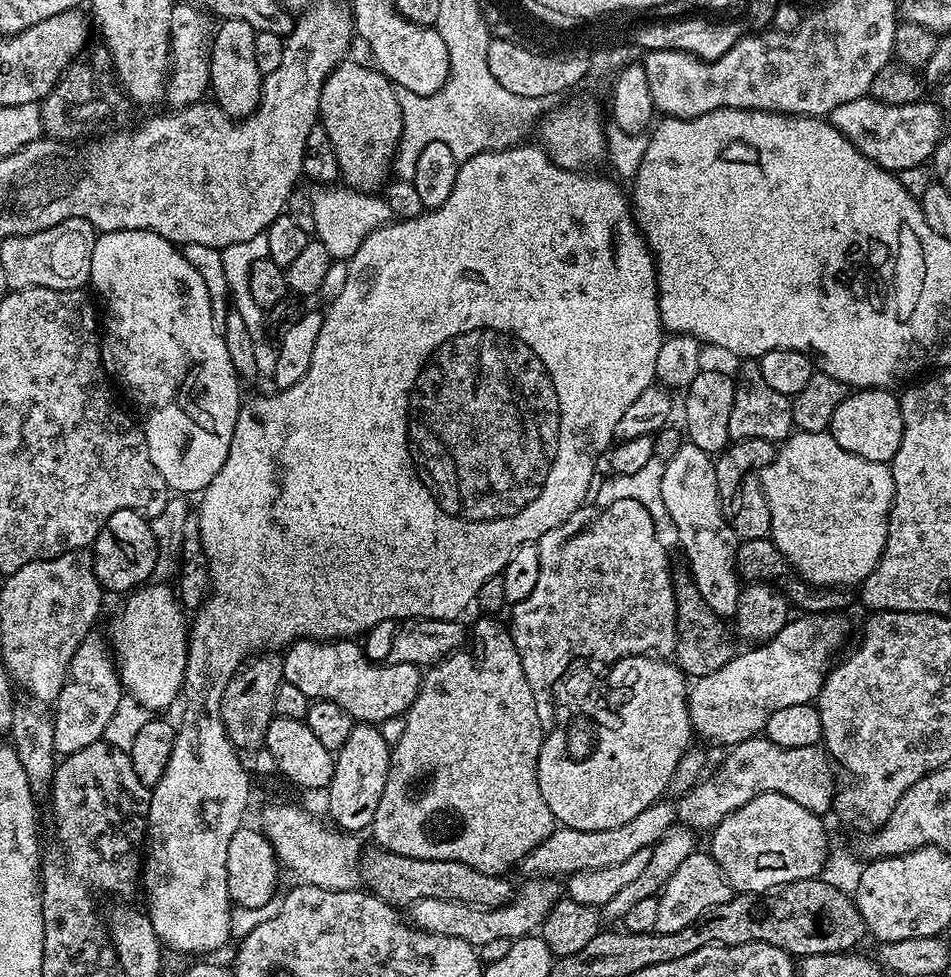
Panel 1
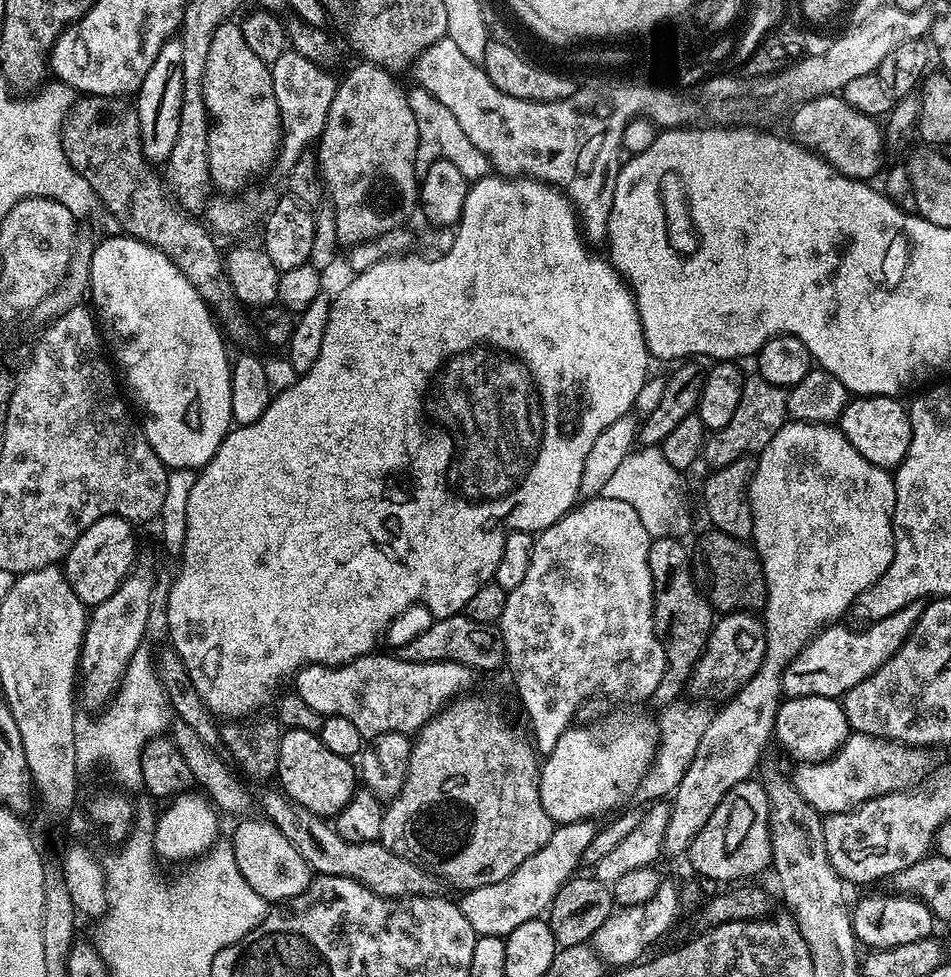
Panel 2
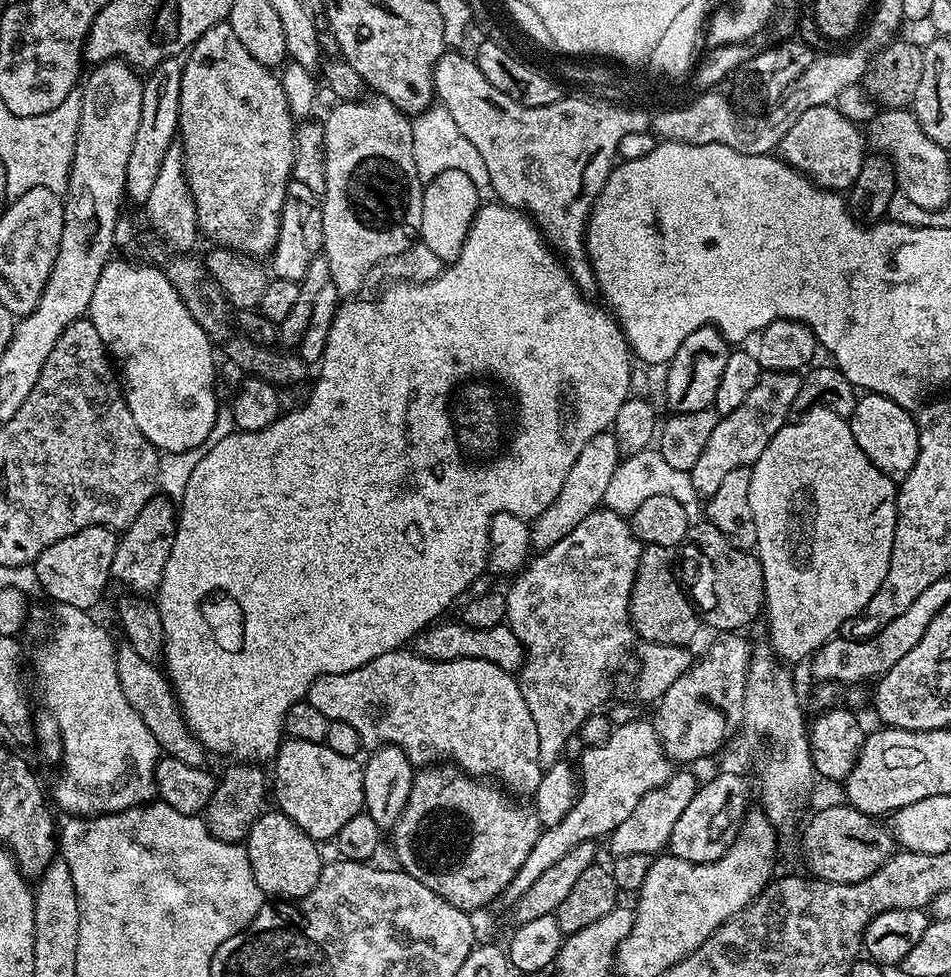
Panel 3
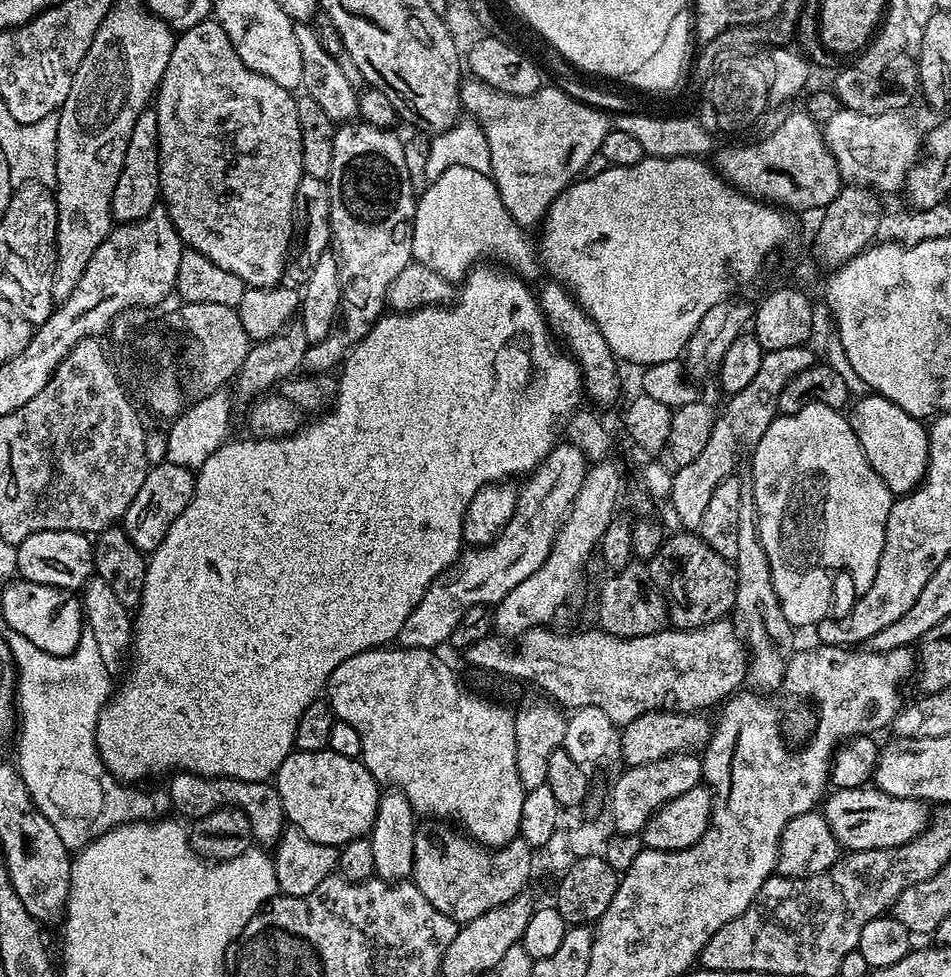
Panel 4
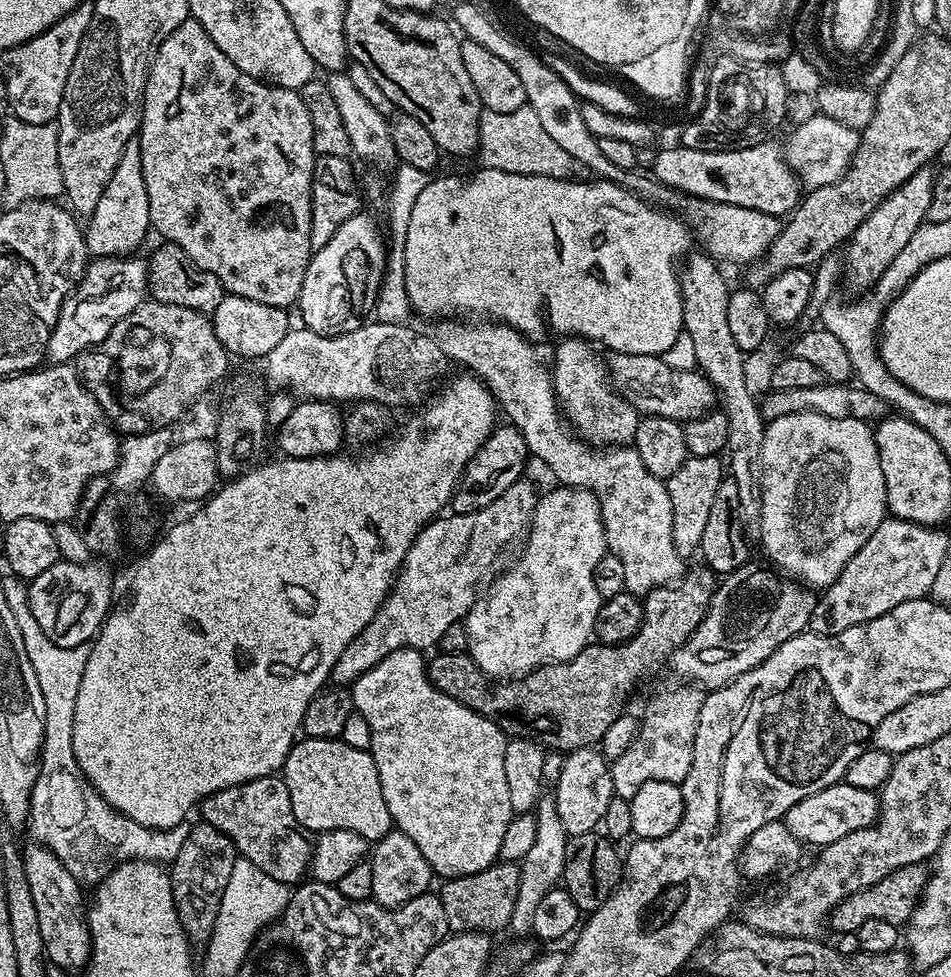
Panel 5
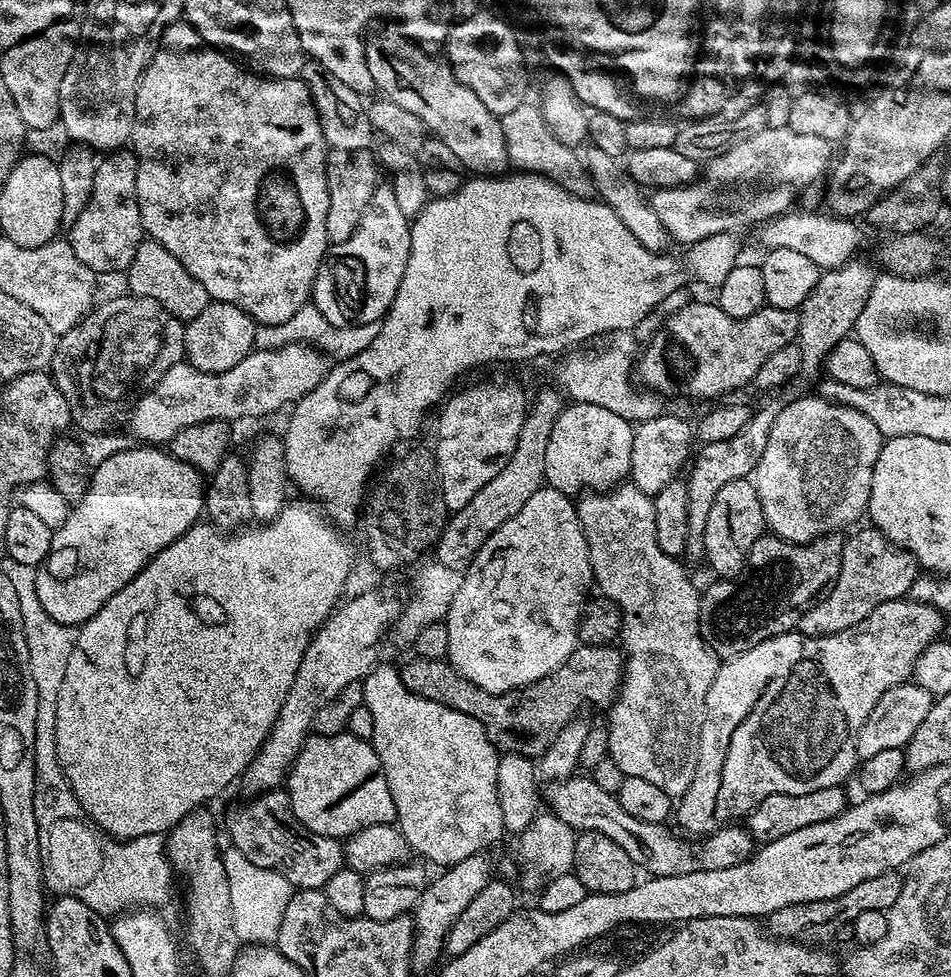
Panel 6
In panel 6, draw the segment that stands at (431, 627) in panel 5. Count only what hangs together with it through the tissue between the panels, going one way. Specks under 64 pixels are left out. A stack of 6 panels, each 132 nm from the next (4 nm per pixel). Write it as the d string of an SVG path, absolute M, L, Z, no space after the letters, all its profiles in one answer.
M364 592L353 600L347 600L312 635L302 666L294 678L294 686L290 686L290 694L286 694L286 702L282 704L266 742L243 774L242 785L248 794L279 789L285 783L304 741L312 732L314 714L318 714L318 710L322 710L322 706L326 706L326 702L330 702L330 698L334 698L342 686L363 681L377 667L376 647L384 631L387 628L389 631L390 626L395 625L402 607L401 601L388 600L384 592Z

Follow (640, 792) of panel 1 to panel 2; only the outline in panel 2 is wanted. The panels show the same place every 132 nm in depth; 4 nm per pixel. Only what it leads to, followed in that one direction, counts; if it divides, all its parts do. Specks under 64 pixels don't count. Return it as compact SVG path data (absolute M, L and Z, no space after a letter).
M640 708L612 712L604 724L593 728L567 728L558 738L558 746L543 757L540 765L540 797L546 814L557 824L591 821L603 812L615 813L635 797L640 783L656 757L660 746L660 726L655 715L647 716Z

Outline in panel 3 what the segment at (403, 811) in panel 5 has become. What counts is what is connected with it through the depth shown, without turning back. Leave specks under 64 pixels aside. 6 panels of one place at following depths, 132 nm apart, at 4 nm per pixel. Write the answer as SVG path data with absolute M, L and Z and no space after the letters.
M397 650L366 662L366 666L358 666L358 670L318 678L310 686L306 699L310 706L322 710L328 720L350 722L358 730L365 749L392 744L404 751L413 766L448 761L473 778L491 778L505 793L516 798L535 797L538 782L544 777L538 758L538 729L534 727L526 698L522 698L519 679L502 670L502 666L494 666L494 662L478 658L427 660L415 651Z

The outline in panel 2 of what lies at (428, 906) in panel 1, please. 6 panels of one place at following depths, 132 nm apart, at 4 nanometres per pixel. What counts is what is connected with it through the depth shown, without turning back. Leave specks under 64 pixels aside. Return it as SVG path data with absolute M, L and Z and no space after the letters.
M579 820L573 824L562 824L553 827L550 842L538 850L538 854L530 854L514 874L502 878L502 882L490 882L490 886L469 888L459 897L458 903L462 914L466 914L466 922L474 926L477 936L502 936L507 938L522 922L541 919L552 907L558 890L566 881L577 875L581 867L586 848L592 841L594 828L591 823Z

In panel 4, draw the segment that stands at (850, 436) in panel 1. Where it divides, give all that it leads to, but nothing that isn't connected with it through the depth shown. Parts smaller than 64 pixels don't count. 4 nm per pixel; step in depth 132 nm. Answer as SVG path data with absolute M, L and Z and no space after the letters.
M867 394L855 403L850 411L852 429L854 434L858 434L858 442L862 442L862 450L870 466L874 466L878 478L886 482L893 494L912 492L920 487L928 469L928 428L885 396Z

